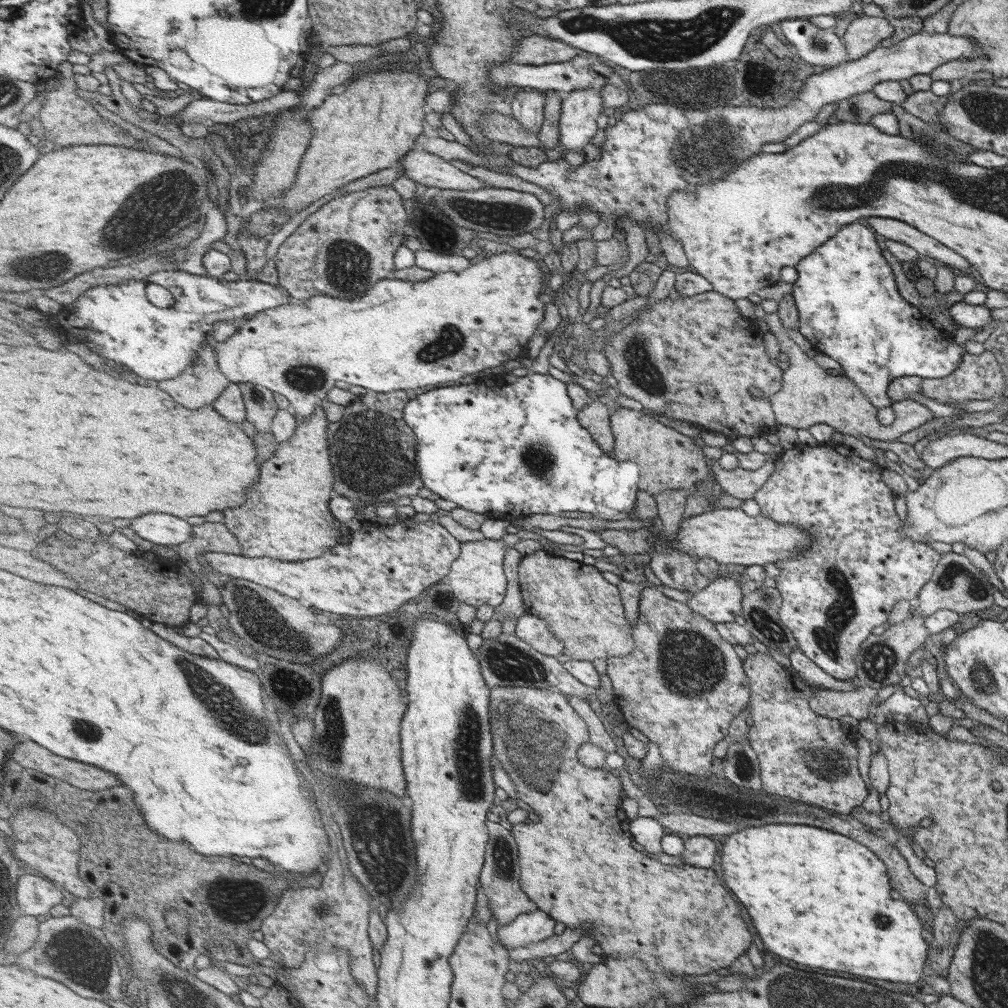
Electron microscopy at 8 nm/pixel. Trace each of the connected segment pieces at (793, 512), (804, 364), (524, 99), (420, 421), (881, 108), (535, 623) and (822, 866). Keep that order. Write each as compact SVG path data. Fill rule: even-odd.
M797 443L793 448L789 450L783 450L783 453L773 463L773 470L767 477L767 480L763 483L763 486L754 492L752 499L758 504L760 508L760 515L765 518L773 519L773 522L781 524L794 524L801 529L807 530L808 534L811 534L811 545L808 549L805 549L801 557L799 553L796 558L789 557L788 560L781 560L777 562L777 566L780 568L777 572L777 576L772 579L775 581L775 588L779 591L781 605L778 609L778 618L783 626L787 627L792 633L794 640L796 641L798 650L802 652L811 662L814 662L816 666L823 670L826 674L829 674L833 679L846 681L851 680L851 676L855 676L855 662L853 658L859 653L860 645L866 641L867 636L871 634L871 630L875 626L881 626L887 619L887 614L890 614L898 601L901 599L914 603L915 598L919 596L921 586L927 584L928 580L932 577L932 573L936 570L937 561L940 560L940 554L931 549L928 544L921 544L919 541L915 541L915 544L911 544L907 537L897 532L899 528L899 518L893 510L893 493L879 478L881 470L879 470L879 464L875 466L873 461L861 460L859 456L855 456L855 453L849 447L844 447L842 444L816 444L815 446L807 446L803 443ZM909 558L915 558L915 568L909 566Z
M767 313L762 320L766 323L768 331L774 334L778 340L780 352L784 352L788 356L789 362L789 366L784 372L781 388L768 398L772 411L775 412L777 424L803 430L807 430L812 424L828 424L841 434L850 434L857 438L858 436L867 436L873 440L893 441L901 434L905 434L933 418L933 413L925 406L905 399L891 402L888 405L890 413L895 413L895 420L888 420L889 424L883 425L883 421L876 419L877 409L871 406L871 402L855 386L855 383L847 377L830 376L829 371L819 367L813 359L805 355L795 345L795 342L787 337L786 329L783 328L776 313Z
M531 87L520 88L510 99L512 114L527 132L537 134L545 120L545 94Z
M509 372L493 380L493 386L485 384L465 384L465 386L451 386L451 388L437 388L433 392L421 394L417 400L413 400L405 410L405 420L409 426L413 426L413 432L419 438L417 462L422 474L424 486L435 492L445 500L452 500L461 508L471 512L486 514L521 514L529 516L531 508L533 514L554 514L557 512L589 512L593 517L605 520L625 520L635 518L633 506L635 496L640 490L641 469L640 466L629 460L613 459L607 451L603 450L593 438L591 431L585 427L578 418L578 410L574 406L573 399L568 389L568 383L561 382L549 374L528 372L522 377L511 376Z
M869 91L839 101L832 113L839 122L867 124L874 114L889 113L890 108L891 102L879 100Z
M525 614L517 622L516 636L543 655L562 658L564 654L565 644L551 633L543 618Z
M767 824L767 826L759 826L759 828L743 828L745 830L736 831L729 835L729 838L723 844L721 858L719 858L721 860L721 878L723 878L725 886L729 886L729 890L733 890L733 896L745 906L745 910L749 910L749 918L753 918L753 928L761 936L767 950L771 950L773 954L777 954L785 960L805 964L805 966L811 966L811 968L849 972L849 974L855 974L855 976L879 978L879 980L887 980L887 982L903 982L903 984L917 982L921 973L924 972L924 964L928 958L929 949L923 935L923 922L909 909L905 900L899 902L899 900L889 898L889 892L892 892L892 888L890 887L886 866L873 852L859 842L845 838L842 834L814 826Z

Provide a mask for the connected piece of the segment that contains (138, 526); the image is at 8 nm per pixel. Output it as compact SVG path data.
M171 514L141 516L133 520L131 528L139 537L167 547L183 544L194 536L193 525Z

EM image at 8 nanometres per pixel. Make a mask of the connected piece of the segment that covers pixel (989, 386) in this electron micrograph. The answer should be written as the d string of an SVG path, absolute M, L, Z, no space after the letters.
M966 351L961 357L961 362L956 366L955 372L943 378L925 378L921 382L921 393L937 403L963 403L971 400L991 400L1001 402L1005 400L1002 394L1005 392L1005 376L997 364L997 360L991 351L983 351L979 355L973 355Z

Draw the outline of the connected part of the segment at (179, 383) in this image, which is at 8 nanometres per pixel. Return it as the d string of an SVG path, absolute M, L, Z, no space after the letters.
M208 341L198 354L197 361L189 365L185 374L169 382L159 382L159 386L173 394L173 399L182 406L197 410L213 405L231 383L232 380L222 371L213 343Z

